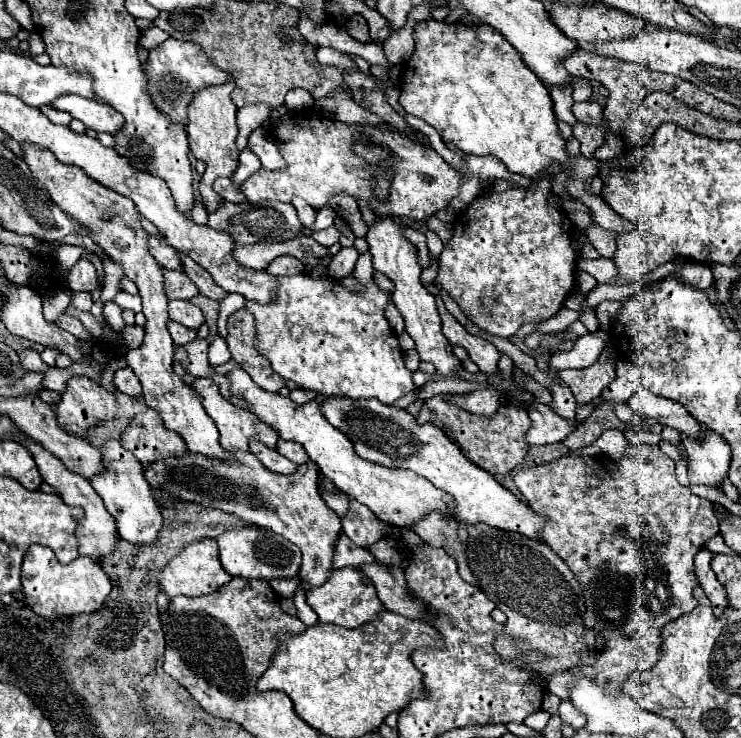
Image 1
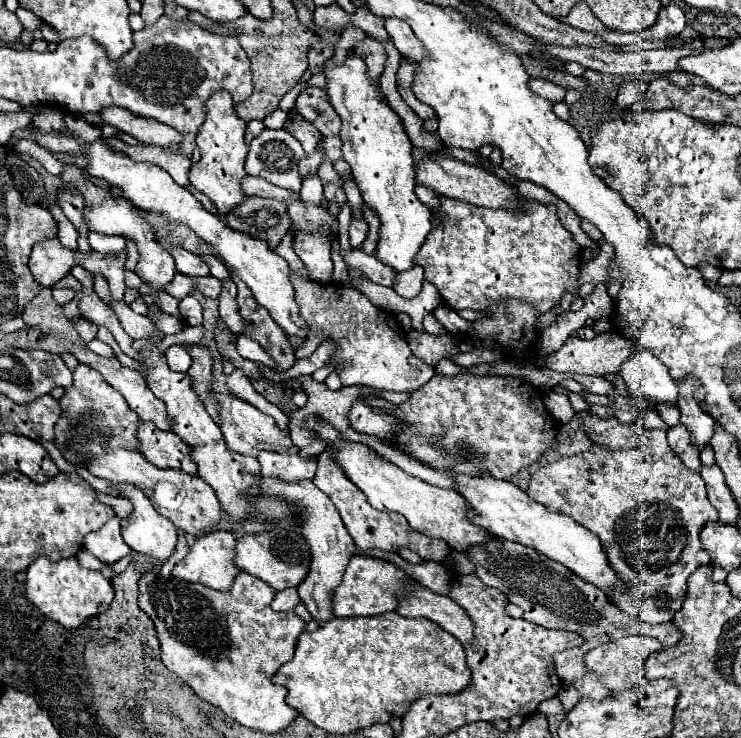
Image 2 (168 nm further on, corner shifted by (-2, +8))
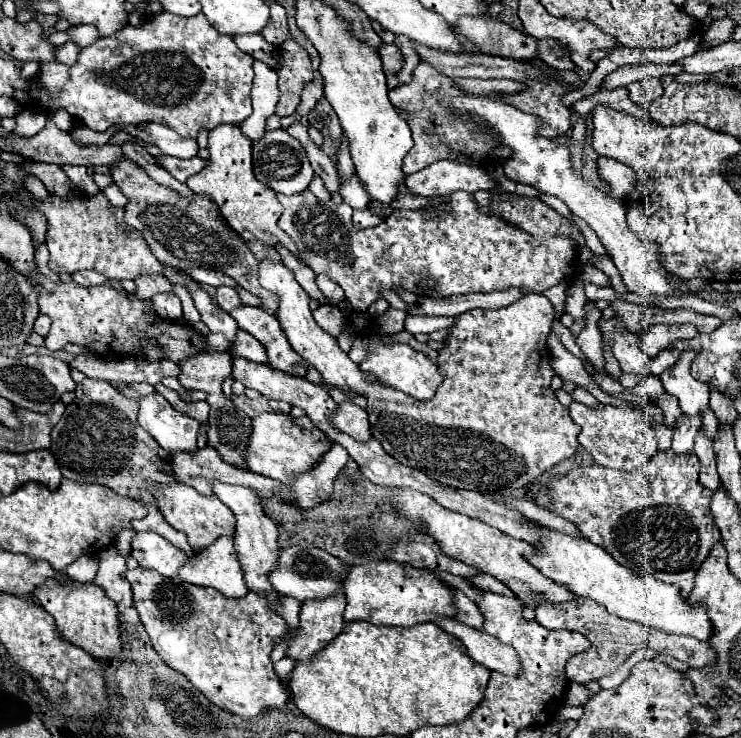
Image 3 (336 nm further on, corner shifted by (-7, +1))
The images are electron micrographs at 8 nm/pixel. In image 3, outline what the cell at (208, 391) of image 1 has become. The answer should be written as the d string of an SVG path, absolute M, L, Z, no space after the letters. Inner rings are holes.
M277 412L259 414L253 418L253 432L247 446L247 464L249 470L287 484L293 480L293 476L309 472L331 446L333 442L325 438L325 434L317 430L307 416L291 418L289 414Z

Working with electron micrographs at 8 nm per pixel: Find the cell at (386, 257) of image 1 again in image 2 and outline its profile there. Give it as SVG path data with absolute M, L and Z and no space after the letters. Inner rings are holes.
M348 57L344 65L332 65L328 61L324 75L328 77L328 99L342 119L340 139L344 141L344 159L352 167L364 203L380 219L380 239L374 257L398 273L408 271L414 267L414 259L430 233L432 219L432 211L414 193L412 143L400 117L382 101L374 81L366 77L362 59Z

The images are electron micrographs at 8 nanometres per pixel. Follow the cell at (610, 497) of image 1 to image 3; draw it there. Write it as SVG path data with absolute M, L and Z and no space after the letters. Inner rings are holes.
M673 450L655 452L643 466L633 472L619 472L605 466L577 468L567 476L561 476L549 484L549 496L553 498L551 512L573 522L589 542L607 550L619 564L635 570L635 574L655 576L657 580L677 584L683 598L693 588L693 578L711 552L711 546L721 540L719 528L711 518L711 496L699 482L699 460L695 454L675 454Z

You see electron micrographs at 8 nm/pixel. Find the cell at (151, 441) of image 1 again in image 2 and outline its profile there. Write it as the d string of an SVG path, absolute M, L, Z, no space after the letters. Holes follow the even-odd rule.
M152 423L138 425L138 443L140 453L156 467L168 469L176 467L190 475L196 475L196 463L190 457L190 447L182 443L182 439L172 431L160 431Z

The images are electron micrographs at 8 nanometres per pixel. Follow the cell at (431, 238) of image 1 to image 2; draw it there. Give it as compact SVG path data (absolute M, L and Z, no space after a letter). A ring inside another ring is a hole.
M414 265L410 271L396 275L394 291L400 297L416 297L420 293L422 281L424 281L424 271L422 271L420 265Z

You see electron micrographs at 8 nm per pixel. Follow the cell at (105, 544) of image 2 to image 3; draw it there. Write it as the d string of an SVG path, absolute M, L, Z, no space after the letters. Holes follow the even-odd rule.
M111 544L103 548L99 556L99 572L95 574L93 582L105 590L105 594L117 604L119 610L131 608L131 586L121 578L121 572L125 572L125 556L117 552L117 548Z

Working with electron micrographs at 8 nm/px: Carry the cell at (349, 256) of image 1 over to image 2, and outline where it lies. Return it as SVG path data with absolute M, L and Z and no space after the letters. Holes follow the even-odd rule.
M352 219L350 223L350 231L348 231L348 241L354 249L358 249L362 245L362 241L366 239L366 233L368 233L368 223L366 221L360 221L360 219Z

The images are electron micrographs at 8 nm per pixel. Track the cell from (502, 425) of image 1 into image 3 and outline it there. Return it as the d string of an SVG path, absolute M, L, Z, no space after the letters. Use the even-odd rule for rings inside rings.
M271 260L259 262L259 282L263 288L279 294L281 302L277 318L293 350L321 372L325 384L367 398L371 434L397 462L419 468L433 480L451 488L491 494L511 492L529 484L545 470L573 456L579 448L577 434L581 430L571 420L569 410L555 398L555 392L551 390L551 378L555 376L555 370L549 364L551 352L547 346L547 336L551 332L555 312L551 302L543 294L527 294L519 302L499 310L467 310L463 314L457 314L455 324L449 328L449 334L445 338L445 348L437 350L437 366L443 372L445 380L431 400L417 400L391 386L375 382L371 374L363 374L359 370L359 364L355 364L339 348L337 340L321 330L321 326L313 320L309 308L311 298L299 286L291 270L285 268L285 264L275 264Z

